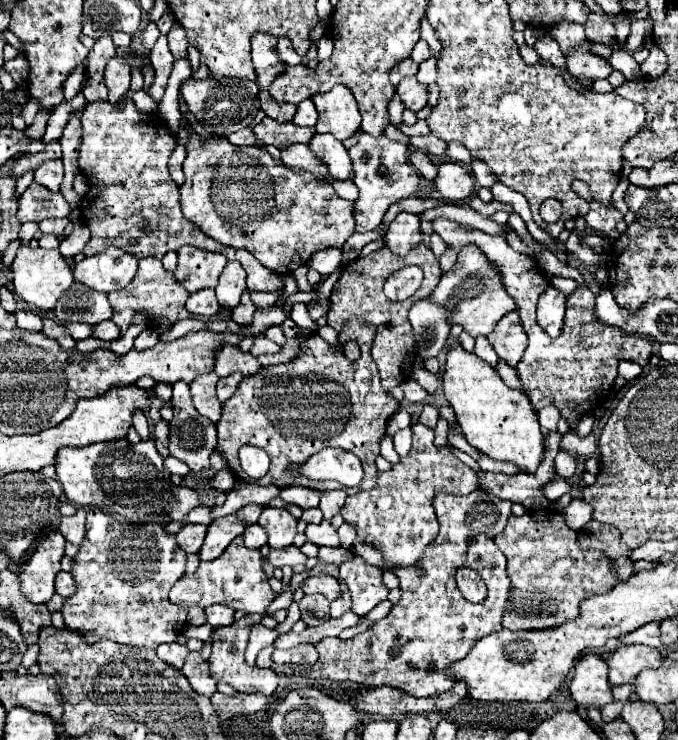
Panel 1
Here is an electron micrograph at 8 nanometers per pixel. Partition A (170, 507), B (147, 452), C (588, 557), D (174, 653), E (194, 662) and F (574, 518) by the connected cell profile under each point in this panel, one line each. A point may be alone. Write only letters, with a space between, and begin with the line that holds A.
A B
C
D
E
F

